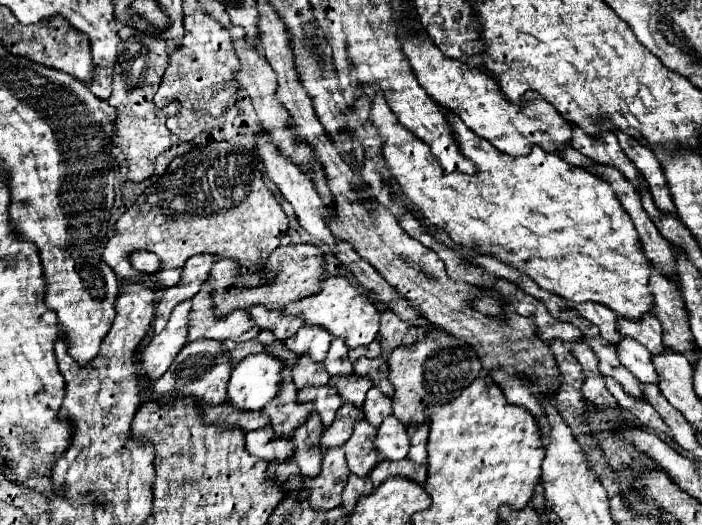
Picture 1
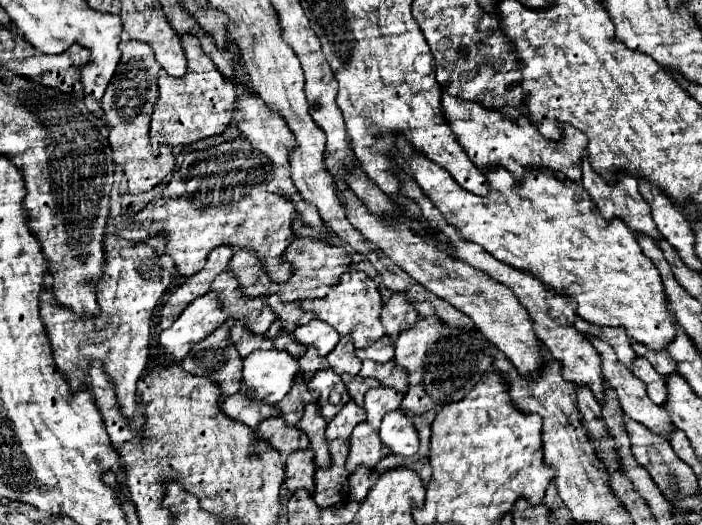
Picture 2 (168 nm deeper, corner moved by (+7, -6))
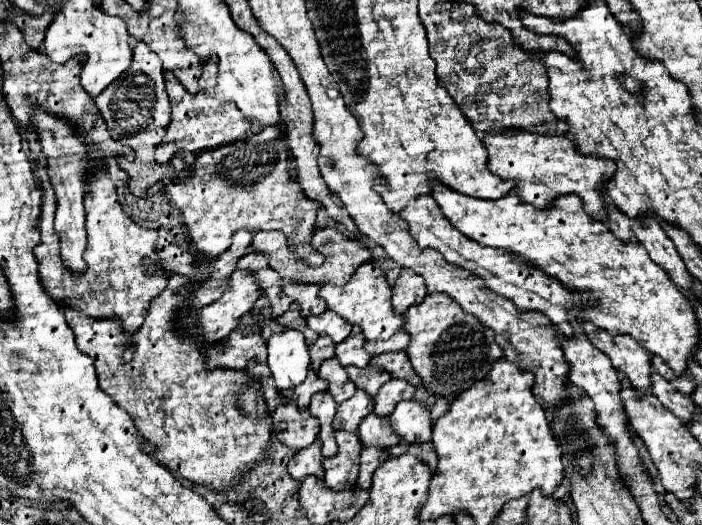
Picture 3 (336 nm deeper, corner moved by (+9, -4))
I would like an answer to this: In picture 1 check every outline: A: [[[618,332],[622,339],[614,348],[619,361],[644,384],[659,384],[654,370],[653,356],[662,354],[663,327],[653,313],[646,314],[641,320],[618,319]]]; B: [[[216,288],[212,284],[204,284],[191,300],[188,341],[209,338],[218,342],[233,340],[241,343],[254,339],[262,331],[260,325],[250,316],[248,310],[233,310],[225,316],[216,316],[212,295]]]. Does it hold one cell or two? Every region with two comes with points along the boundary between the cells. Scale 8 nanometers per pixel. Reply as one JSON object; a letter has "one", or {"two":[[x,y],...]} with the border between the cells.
{"A":{"two":[[622,337],[626,335],[636,339],[653,355]]},"B":"one"}

